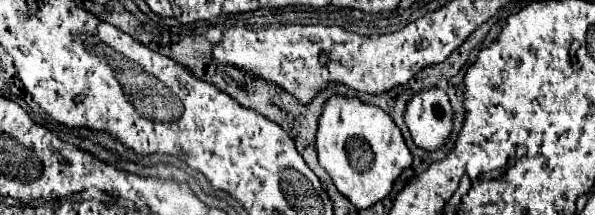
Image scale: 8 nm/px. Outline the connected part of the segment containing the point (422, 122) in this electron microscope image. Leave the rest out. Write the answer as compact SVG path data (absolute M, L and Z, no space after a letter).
M428 87L414 93L406 103L404 121L418 147L434 151L444 145L452 131L452 107L446 91L440 87Z

